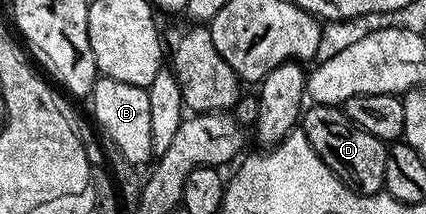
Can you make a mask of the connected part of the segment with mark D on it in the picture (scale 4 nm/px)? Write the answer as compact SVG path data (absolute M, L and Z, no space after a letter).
M310 105L302 113L299 128L311 140L311 148L339 176L346 186L359 194L380 194L385 188L385 173L387 172L387 156L389 151L386 143L380 142L371 132L359 128L345 115L344 109L336 106Z

